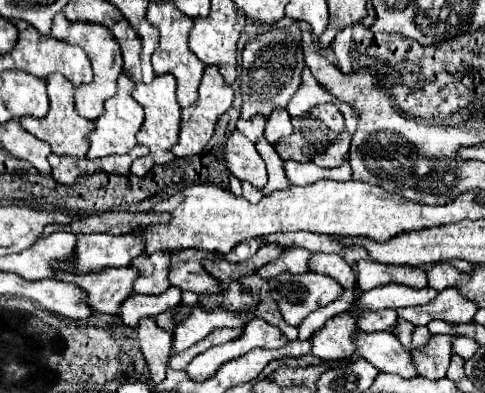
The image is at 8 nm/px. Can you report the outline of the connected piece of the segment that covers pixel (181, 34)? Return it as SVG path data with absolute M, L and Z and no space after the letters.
M150 3L148 5L148 23L154 25L160 31L160 43L152 55L152 65L154 65L154 73L156 75L164 75L164 73L172 73L178 81L178 103L182 107L194 105L196 97L198 97L198 85L200 85L200 77L204 73L204 65L202 61L188 49L188 33L192 29L192 19L184 17L182 13L178 13L178 9L172 3Z

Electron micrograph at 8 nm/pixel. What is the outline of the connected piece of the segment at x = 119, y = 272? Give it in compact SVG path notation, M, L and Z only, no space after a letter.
M120 267L90 271L84 275L60 271L54 279L68 281L74 283L78 289L84 289L84 293L88 293L88 307L94 313L118 313L122 301L132 295L132 281L136 277L136 269Z

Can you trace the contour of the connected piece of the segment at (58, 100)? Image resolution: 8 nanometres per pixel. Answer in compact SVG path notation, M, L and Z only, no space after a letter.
M58 73L50 75L46 79L46 85L48 85L48 97L50 97L50 111L48 111L48 117L42 117L42 119L34 119L34 117L24 117L20 119L20 125L32 133L34 137L50 143L52 147L52 153L56 155L72 155L72 157L84 157L86 151L88 151L88 145L90 145L90 139L88 139L88 133L94 129L94 123L80 117L74 109L74 87Z

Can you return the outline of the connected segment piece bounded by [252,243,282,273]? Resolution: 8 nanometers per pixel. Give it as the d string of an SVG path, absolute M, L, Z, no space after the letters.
M278 243L262 245L262 247L258 249L258 253L252 257L252 273L254 273L256 269L260 269L262 265L266 265L268 261L274 261L274 259L280 255L280 251L282 251L282 247L280 247Z

